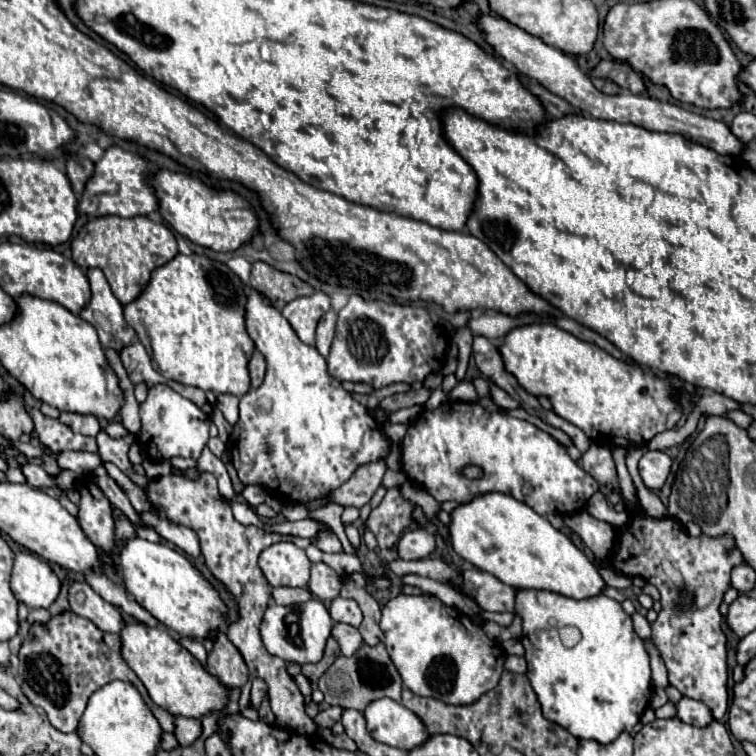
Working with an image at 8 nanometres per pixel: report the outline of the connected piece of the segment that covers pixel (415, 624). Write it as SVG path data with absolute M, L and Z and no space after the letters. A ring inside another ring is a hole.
M399 593L387 601L381 613L387 653L397 665L403 685L415 695L433 697L451 705L469 705L499 683L505 669L505 653L495 647L471 617L445 605L435 595Z

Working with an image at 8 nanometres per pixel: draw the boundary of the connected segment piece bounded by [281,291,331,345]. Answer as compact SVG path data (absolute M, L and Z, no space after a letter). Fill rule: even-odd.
M317 291L311 297L299 297L281 309L281 315L289 321L299 339L307 345L315 345L315 327L325 311L329 311L331 299Z

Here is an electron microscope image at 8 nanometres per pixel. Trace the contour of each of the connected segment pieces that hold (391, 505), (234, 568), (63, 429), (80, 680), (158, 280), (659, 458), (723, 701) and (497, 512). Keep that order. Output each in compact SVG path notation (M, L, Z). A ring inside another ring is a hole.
M387 489L383 501L371 511L371 515L365 521L365 527L377 537L377 545L381 549L389 549L395 545L395 541L401 537L401 533L413 525L411 511L415 505L407 503L399 489Z
M201 473L197 481L189 481L181 475L169 475L169 477L155 477L147 483L145 489L147 501L153 505L153 511L175 525L185 525L193 529L199 535L201 541L201 553L205 557L205 565L211 571L213 577L217 577L227 591L235 597L239 605L239 621L228 625L226 634L229 640L236 646L246 662L249 674L257 679L263 679L269 687L269 705L273 713L277 715L279 725L291 727L299 735L313 735L317 731L315 721L305 713L303 709L303 695L295 683L295 679L287 673L287 663L281 657L275 657L263 649L261 637L259 637L259 621L263 619L263 613L271 599L271 587L267 579L263 577L257 559L263 549L280 541L291 541L301 549L307 549L311 543L315 543L315 537L303 539L293 535L281 535L278 533L266 533L255 525L241 525L227 503L223 503L217 481L211 477L211 473Z
M29 409L33 421L35 421L35 431L45 447L49 447L55 453L61 451L91 451L97 453L97 441L93 437L85 437L79 433L71 433L67 425L63 425L59 419L49 419L45 417L39 409Z
M63 611L51 617L47 623L33 623L29 635L23 639L23 645L19 649L17 681L23 689L23 695L29 699L31 705L41 707L47 713L51 725L63 733L71 733L77 729L91 693L113 679L135 685L143 695L143 701L149 705L151 713L159 721L161 729L173 733L173 715L151 701L139 677L125 663L121 655L119 635L105 633L93 621L79 617L71 611Z
M177 253L171 261L151 273L149 283L135 301L123 307L123 313L163 377L213 393L245 395L251 381L247 377L247 361L255 349L255 343L245 329L245 303L245 283L225 263L217 263L207 255Z
M647 451L639 459L639 475L647 489L661 489L671 471L671 459L663 451Z
M637 507L633 519L621 529L621 541L609 565L629 577L643 577L655 585L661 593L661 613L653 623L653 643L661 651L661 657L669 671L669 683L679 689L681 695L705 703L713 719L721 719L727 713L727 639L721 631L719 603L723 593L731 585L731 569L741 565L743 557L735 549L733 539L721 537L689 537L685 527L671 517L653 519L643 515ZM679 577L683 583L679 583ZM695 591L705 591L707 599L697 599Z
M499 491L477 495L469 503L461 503L451 511L449 543L465 561L473 563L481 571L495 575L499 581L515 589L547 589L571 599L587 599L599 595L605 587L605 581L601 579L597 567L571 543L565 533L557 531L543 515L535 513L529 505Z

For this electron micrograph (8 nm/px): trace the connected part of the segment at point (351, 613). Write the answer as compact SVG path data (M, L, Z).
M343 597L333 599L329 613L331 613L333 621L341 621L341 623L347 623L347 625L353 625L353 627L357 627L361 623L361 609L351 599L343 599Z

